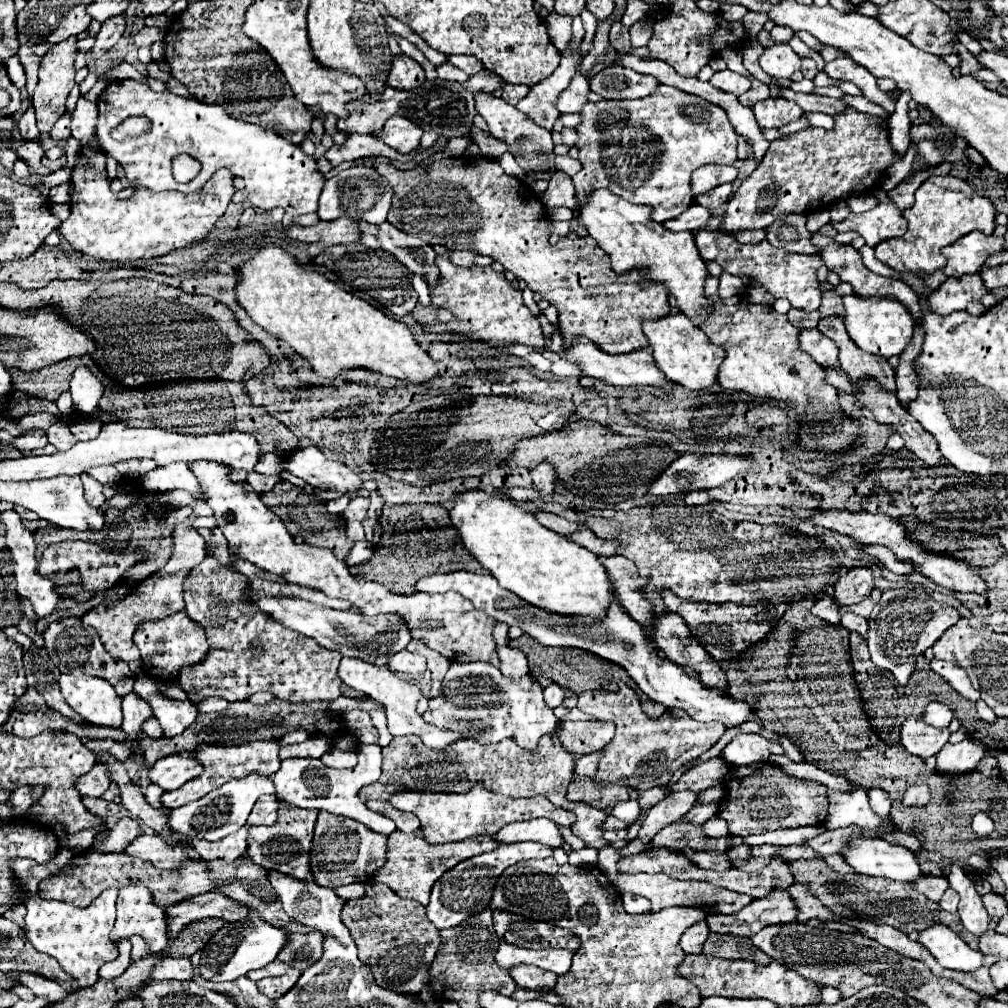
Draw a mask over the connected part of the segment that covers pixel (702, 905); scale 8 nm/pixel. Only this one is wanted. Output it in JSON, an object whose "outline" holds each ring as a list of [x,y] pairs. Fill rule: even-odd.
{"outline":[[[620,873],[612,883],[620,893],[636,893],[636,895],[646,897],[652,903],[650,913],[658,913],[664,907],[672,907],[672,905],[688,905],[688,907],[698,907],[698,909],[702,909],[706,913],[730,915],[730,913],[736,913],[738,909],[746,907],[752,901],[752,897],[746,897],[742,893],[734,893],[734,891],[716,887],[712,883],[706,883],[706,881],[704,883],[702,881],[676,881],[676,879],[670,879],[670,877],[662,875],[662,873],[654,873],[654,875],[648,875],[648,873],[636,873],[636,875]]]}

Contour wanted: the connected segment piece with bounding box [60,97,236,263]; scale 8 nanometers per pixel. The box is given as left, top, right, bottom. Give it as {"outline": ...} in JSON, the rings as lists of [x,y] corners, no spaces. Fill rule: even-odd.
{"outline":[[[80,97],[71,114],[71,136],[79,139],[81,158],[72,169],[70,179],[74,183],[70,217],[60,225],[60,233],[66,237],[66,241],[76,251],[94,259],[118,263],[168,255],[194,241],[202,241],[236,193],[234,175],[230,169],[218,169],[200,191],[190,195],[178,191],[150,193],[150,189],[134,187],[132,197],[118,199],[108,185],[105,153],[97,142],[92,141],[96,135],[98,113],[97,103]]]}

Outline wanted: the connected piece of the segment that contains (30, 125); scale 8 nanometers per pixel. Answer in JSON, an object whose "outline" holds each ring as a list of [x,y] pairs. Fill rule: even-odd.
{"outline":[[[32,105],[24,111],[22,119],[18,121],[18,129],[20,129],[20,131],[18,131],[18,137],[20,137],[20,139],[28,139],[28,141],[32,141],[32,139],[38,139],[38,137],[40,137],[38,127],[36,127],[34,107],[32,107]]]}

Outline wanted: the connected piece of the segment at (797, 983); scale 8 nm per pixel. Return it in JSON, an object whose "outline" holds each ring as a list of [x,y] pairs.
{"outline":[[[700,953],[700,955],[686,955],[680,965],[680,973],[698,985],[702,999],[712,995],[744,997],[744,999],[764,997],[780,1007],[820,1003],[820,993],[818,993],[820,987],[814,981],[808,981],[798,973],[790,971],[786,965],[778,961],[772,961],[770,965],[756,965],[752,961],[742,961],[742,959],[732,961],[732,959],[720,959],[720,957]]]}

